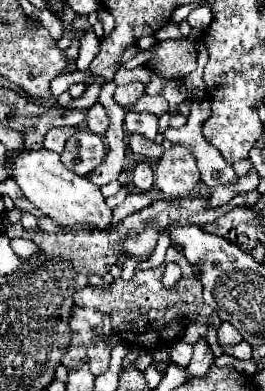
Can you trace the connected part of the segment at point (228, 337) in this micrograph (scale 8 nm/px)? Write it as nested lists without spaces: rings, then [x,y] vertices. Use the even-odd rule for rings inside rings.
[[[223,323],[221,329],[217,331],[217,339],[221,347],[229,347],[229,345],[237,345],[243,341],[243,337],[239,335],[239,331],[231,325],[231,323]]]

